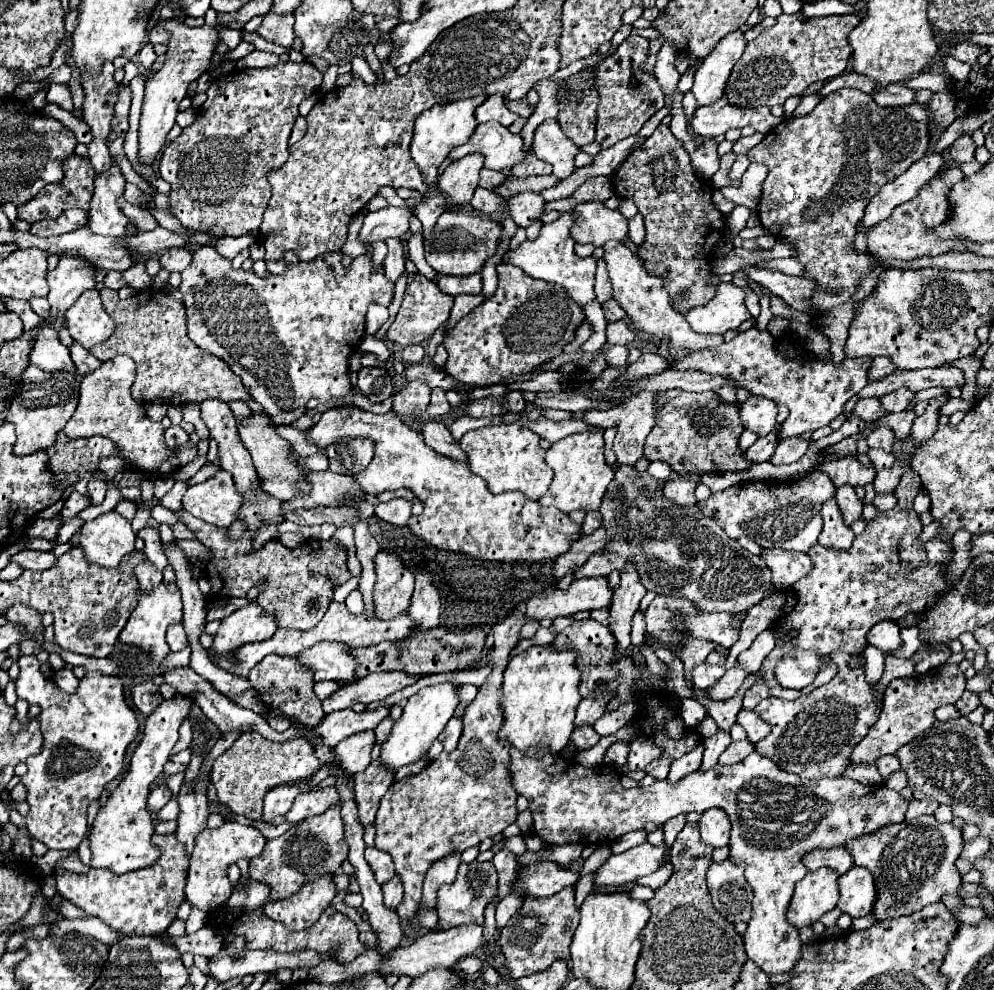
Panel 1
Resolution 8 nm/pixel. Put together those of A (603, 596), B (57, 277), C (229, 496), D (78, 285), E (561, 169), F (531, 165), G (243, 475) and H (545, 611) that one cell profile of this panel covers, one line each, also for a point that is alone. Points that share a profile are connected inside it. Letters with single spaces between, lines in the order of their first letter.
A H
B D
C
E
F
G

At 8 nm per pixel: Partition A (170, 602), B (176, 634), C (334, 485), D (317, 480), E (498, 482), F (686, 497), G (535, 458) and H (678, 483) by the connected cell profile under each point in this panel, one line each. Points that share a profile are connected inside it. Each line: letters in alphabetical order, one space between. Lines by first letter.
A
B
C D
E G
F H

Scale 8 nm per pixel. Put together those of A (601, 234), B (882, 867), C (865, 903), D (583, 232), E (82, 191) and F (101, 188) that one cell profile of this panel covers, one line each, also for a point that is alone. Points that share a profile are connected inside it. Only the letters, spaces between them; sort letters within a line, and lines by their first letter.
A D
B
C
E
F

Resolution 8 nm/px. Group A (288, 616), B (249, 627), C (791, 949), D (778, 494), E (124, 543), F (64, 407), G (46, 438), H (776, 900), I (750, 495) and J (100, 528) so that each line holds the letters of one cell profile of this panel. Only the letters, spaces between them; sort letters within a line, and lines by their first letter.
A
B
C H
D I
E J
F G

